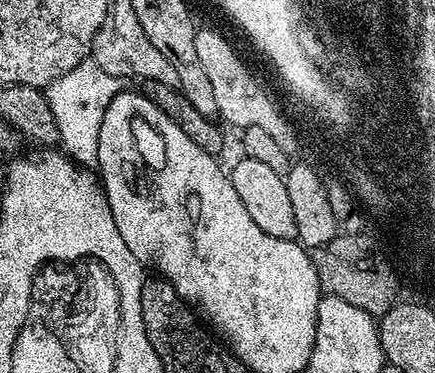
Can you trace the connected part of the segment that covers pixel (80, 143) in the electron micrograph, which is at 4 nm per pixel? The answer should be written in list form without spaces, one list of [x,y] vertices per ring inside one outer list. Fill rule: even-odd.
[[[93,60],[76,64],[72,72],[64,72],[50,85],[44,93],[48,100],[48,108],[52,108],[52,116],[56,116],[56,128],[61,149],[66,149],[82,166],[97,167],[100,152],[100,124],[104,120],[104,112],[108,112],[108,104],[124,89],[123,79],[104,72]]]

